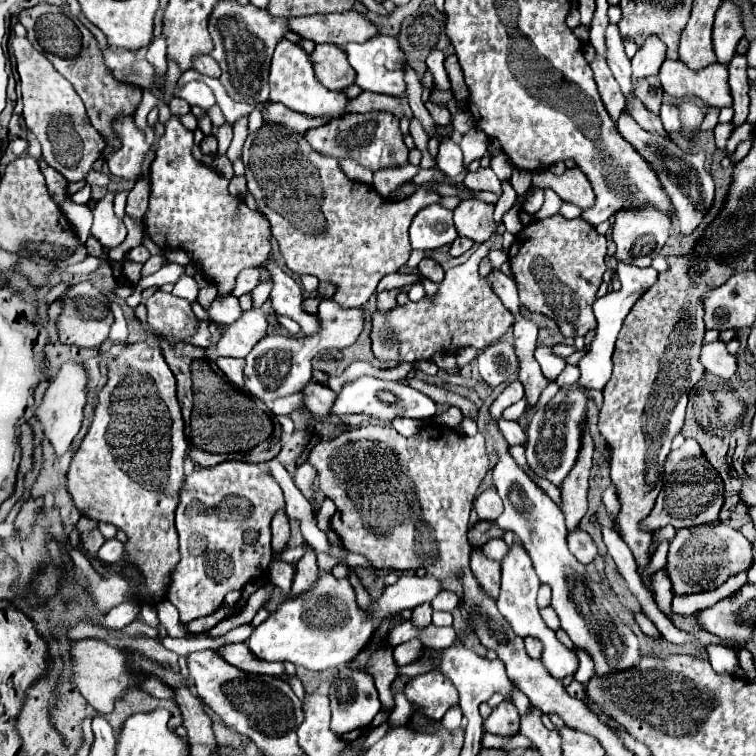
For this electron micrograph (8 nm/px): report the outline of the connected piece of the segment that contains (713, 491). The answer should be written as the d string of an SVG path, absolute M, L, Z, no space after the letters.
M687 439L679 449L673 449L665 461L665 477L661 493L651 515L645 519L645 529L661 529L673 525L675 529L715 523L723 505L723 481L713 465L703 457L703 451L695 439Z

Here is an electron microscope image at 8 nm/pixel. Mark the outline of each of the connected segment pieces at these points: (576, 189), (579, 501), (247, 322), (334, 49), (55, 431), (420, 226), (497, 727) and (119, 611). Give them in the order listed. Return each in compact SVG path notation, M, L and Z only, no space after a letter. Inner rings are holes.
M549 169L535 171L533 173L533 187L537 189L553 189L563 201L573 203L581 209L587 209L593 205L595 193L587 181L587 177L581 173L581 169L565 169L563 175L553 175Z
M589 429L583 433L583 447L579 451L579 459L571 469L569 477L561 485L561 511L565 515L565 523L569 531L579 527L579 521L587 513L587 491L589 491L589 471L591 471L591 455L593 455L593 439Z
M265 301L259 309L245 311L241 319L225 329L215 351L209 355L209 361L215 361L217 357L247 357L253 345L267 333L269 313L273 313L271 301Z
M317 45L315 51L309 55L313 71L317 73L317 81L331 89L343 89L353 85L355 73L345 61L345 53L337 45Z
M65 363L59 371L59 375L51 381L51 385L47 387L45 395L43 395L43 401L33 409L35 417L41 421L43 425L43 433L45 437L49 439L49 443L53 445L55 449L55 455L61 457L73 437L77 435L79 427L81 427L81 421L83 421L83 407L85 407L85 401L87 401L87 393L85 393L85 385L87 385L87 373L85 369L79 365L79 363Z
M429 205L421 209L411 223L413 249L439 249L451 245L459 235L453 225L453 211L441 205Z
M511 701L499 703L499 707L493 709L493 713L485 719L483 727L487 733L495 733L501 737L511 737L519 733L519 713L517 707Z
M123 602L109 610L102 624L111 629L122 629L132 623L140 613L140 606L132 602Z

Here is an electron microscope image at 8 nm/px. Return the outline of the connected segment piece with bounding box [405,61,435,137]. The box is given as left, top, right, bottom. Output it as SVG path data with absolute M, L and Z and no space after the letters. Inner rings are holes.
M405 61L405 83L407 83L407 91L405 91L405 97L409 101L409 107L413 111L413 115L423 123L427 135L431 137L435 133L435 121L431 119L429 111L425 109L423 101L421 101L421 91L423 91L423 85L421 85L421 79L419 75L411 69L409 61Z

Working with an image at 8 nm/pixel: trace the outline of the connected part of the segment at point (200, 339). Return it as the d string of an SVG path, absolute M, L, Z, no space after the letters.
M199 321L199 329L197 333L191 337L191 345L207 349L211 343L211 331L209 331L209 323L207 321Z

